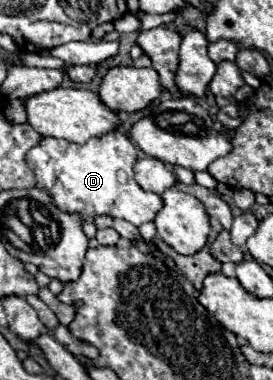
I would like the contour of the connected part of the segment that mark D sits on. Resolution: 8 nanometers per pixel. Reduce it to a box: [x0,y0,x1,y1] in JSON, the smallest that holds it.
[26,131,164,227]

